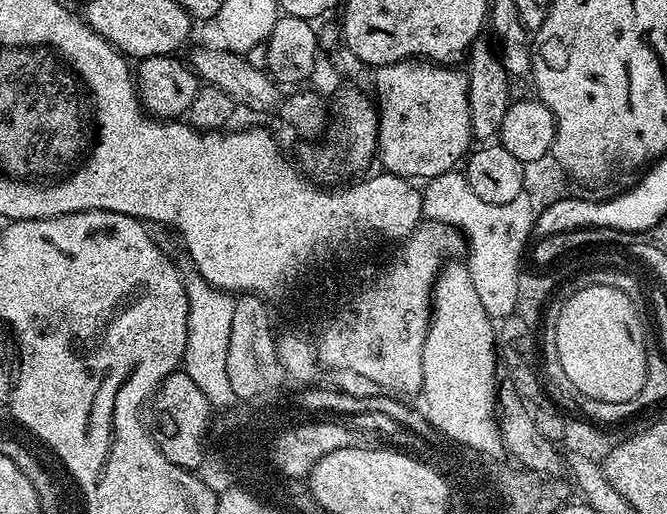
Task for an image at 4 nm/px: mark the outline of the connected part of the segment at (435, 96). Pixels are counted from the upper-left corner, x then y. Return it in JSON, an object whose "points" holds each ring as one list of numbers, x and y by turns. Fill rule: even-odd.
{"points":[[419,58,403,60,397,64,381,64,371,69,371,95,374,97,374,107,380,118,376,135,378,164,380,160,379,167,383,171,413,182,427,182,438,174,453,171,459,165,456,163,460,159,461,163,469,155,474,137,470,126,468,78,463,71,456,71,460,70,437,66]]}

